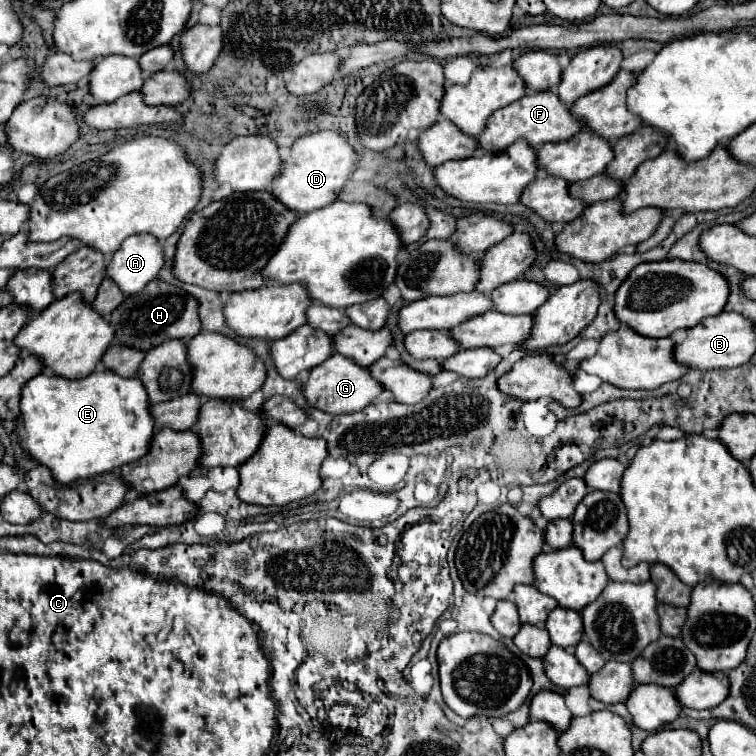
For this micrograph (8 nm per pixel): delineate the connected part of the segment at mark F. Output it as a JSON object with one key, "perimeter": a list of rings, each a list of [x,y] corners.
{"perimeter":[[[543,90],[543,92],[527,94],[525,98],[505,106],[505,110],[497,110],[497,114],[493,114],[493,118],[489,120],[487,130],[483,130],[483,134],[479,136],[479,142],[481,142],[481,150],[487,152],[501,152],[507,146],[511,146],[517,138],[527,138],[531,146],[539,148],[545,142],[569,140],[581,130],[583,130],[581,122],[573,118],[569,106],[555,92]]]}

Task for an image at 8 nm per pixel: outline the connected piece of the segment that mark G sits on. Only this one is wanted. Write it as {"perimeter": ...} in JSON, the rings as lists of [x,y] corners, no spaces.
{"perimeter":[[[333,354],[329,360],[325,360],[321,366],[315,366],[311,370],[305,386],[305,396],[311,406],[331,412],[331,414],[351,414],[357,410],[363,410],[369,406],[385,388],[371,376],[369,368],[359,366],[351,358],[345,358],[341,354]]]}

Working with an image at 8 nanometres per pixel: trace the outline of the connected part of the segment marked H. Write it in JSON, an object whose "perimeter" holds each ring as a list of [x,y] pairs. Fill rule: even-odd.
{"perimeter":[[[155,278],[137,296],[135,294],[127,296],[125,302],[111,314],[109,322],[115,326],[115,338],[121,344],[137,350],[151,350],[163,344],[165,340],[171,338],[189,340],[201,332],[199,300],[189,292],[185,292],[183,288],[167,284],[161,278]]]}

